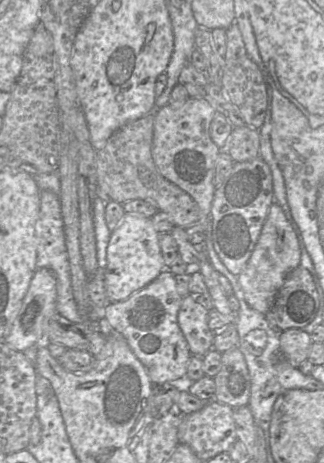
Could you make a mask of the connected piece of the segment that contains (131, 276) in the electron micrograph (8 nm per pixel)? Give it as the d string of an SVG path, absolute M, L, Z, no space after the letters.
M125 213L111 231L104 268L104 283L109 302L128 299L163 271L158 235L148 218L130 213Z

